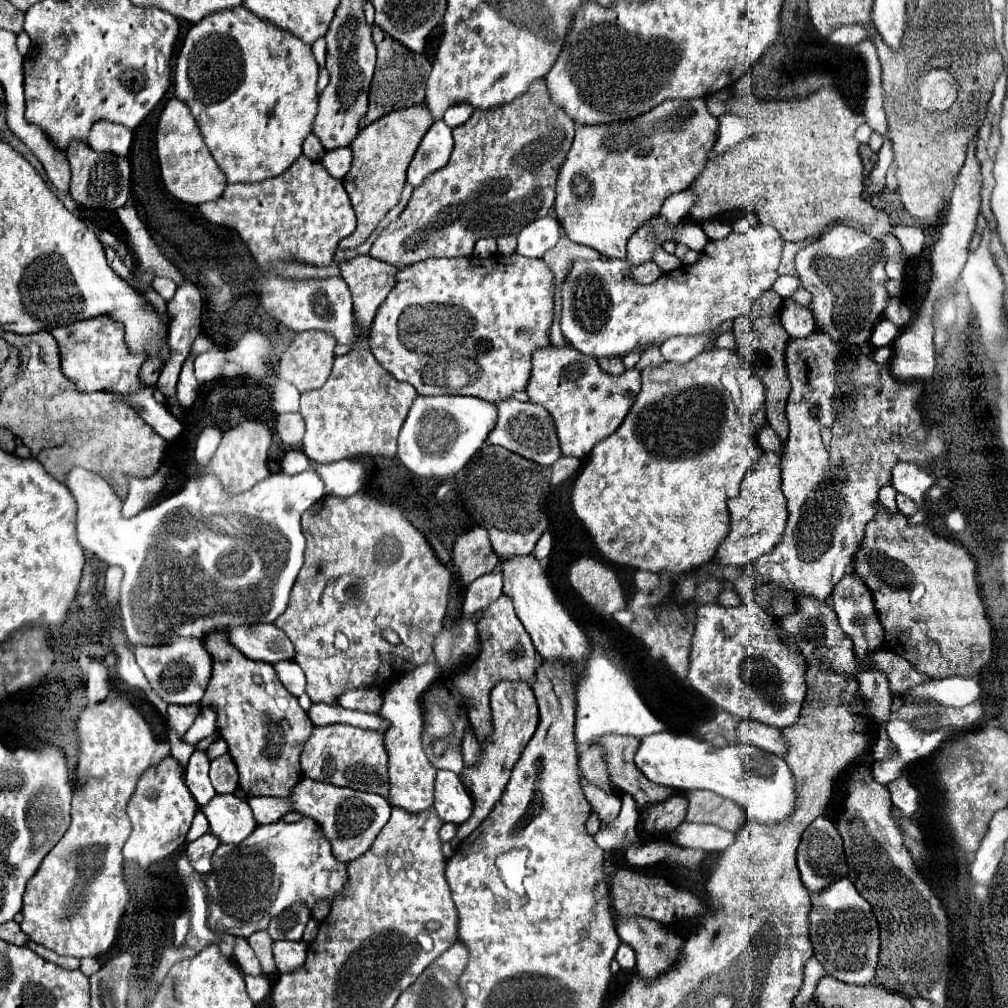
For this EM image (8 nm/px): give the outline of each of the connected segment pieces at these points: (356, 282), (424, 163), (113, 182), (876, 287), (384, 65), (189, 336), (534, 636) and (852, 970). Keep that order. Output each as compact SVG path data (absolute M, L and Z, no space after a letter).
M357 256L341 264L341 276L353 294L357 322L367 330L375 318L377 306L393 290L399 266L391 266L373 256Z
M435 120L417 148L417 154L407 172L407 182L419 186L425 176L433 174L435 170L443 168L449 162L451 150L453 150L451 128L443 120Z
M71 142L71 146L67 148L67 158L73 174L69 194L77 204L97 210L117 210L127 202L131 168L125 158L119 158L115 154L99 154L85 142Z
M843 224L831 226L817 242L797 254L795 266L803 288L813 294L811 310L819 328L843 342L861 344L869 340L875 322L891 300L885 288L889 278L883 268L885 256L879 240Z
M373 26L373 42L377 46L377 66L375 66L375 76L369 90L369 108L359 122L359 130L375 122L379 116L385 116L393 110L421 104L425 100L425 80L429 78L429 72L431 72L431 64L423 54L415 54L407 50L391 36L387 38L387 34L379 26Z
M191 282L181 284L175 296L167 302L169 346L173 348L173 366L185 362L185 356L189 356L193 340L201 334L201 306L203 302L199 290Z
M533 554L517 556L517 558L511 556L511 558L503 560L499 564L499 568L501 568L501 574L503 574L503 594L513 600L515 614L519 616L527 634L531 636L533 646L537 648L537 652L547 660L561 658L561 660L569 662L569 666L575 672L579 672L577 662L589 656L587 638L585 638L583 630L571 618L569 610L555 596L539 560Z
M849 878L831 884L823 894L811 898L811 942L825 972L847 984L869 984L879 964L879 924L867 900L855 890Z

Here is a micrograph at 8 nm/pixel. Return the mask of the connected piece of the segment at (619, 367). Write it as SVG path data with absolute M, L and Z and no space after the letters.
M611 358L607 362L599 362L601 370L605 370L607 374L613 374L613 376L619 376L625 372L625 366L623 366L623 360L621 358Z

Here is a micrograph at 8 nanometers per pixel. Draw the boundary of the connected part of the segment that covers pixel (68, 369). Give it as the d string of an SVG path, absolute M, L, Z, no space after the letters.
M91 318L75 322L71 326L61 326L51 332L59 344L61 366L71 380L83 392L121 392L135 394L145 388L141 382L141 366L145 362L143 354L131 354L123 342L123 324L111 322L109 318Z

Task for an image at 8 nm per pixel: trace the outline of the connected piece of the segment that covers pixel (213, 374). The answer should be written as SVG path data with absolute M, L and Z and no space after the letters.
M219 348L209 350L209 354L201 354L195 360L195 378L199 382L213 382L223 376L223 366L227 364L225 352Z

